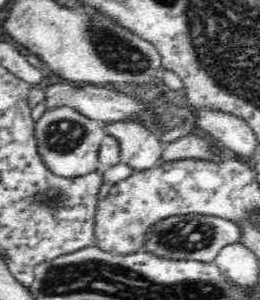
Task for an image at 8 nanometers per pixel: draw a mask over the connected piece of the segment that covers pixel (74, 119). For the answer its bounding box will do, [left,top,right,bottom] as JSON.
[34,107,106,178]

